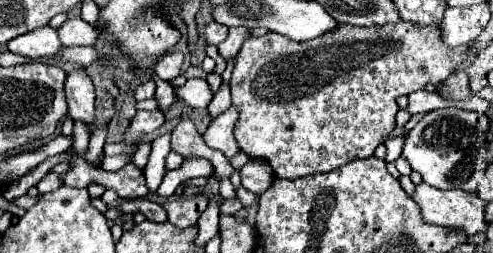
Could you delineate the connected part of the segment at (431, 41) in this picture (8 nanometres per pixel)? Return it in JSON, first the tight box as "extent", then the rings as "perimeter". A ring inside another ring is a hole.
{"extent":[230,22,474,178],"perimeter":[[[390,22],[384,26],[350,26],[350,24],[338,24],[336,28],[332,28],[330,32],[324,32],[322,36],[308,40],[308,42],[294,42],[288,40],[276,32],[268,32],[264,36],[248,36],[236,56],[236,64],[234,64],[234,72],[232,72],[232,80],[230,80],[230,92],[232,92],[232,104],[240,110],[240,120],[234,126],[234,136],[236,142],[240,146],[240,150],[244,150],[250,158],[258,158],[258,160],[266,160],[274,174],[278,178],[302,178],[314,172],[328,172],[334,170],[338,166],[344,166],[348,160],[354,158],[370,158],[374,154],[374,148],[378,144],[384,142],[384,136],[388,136],[396,126],[394,126],[394,118],[398,112],[398,104],[396,98],[410,94],[414,90],[424,88],[428,82],[430,84],[438,84],[442,80],[446,80],[466,58],[470,48],[474,48],[474,44],[464,44],[458,48],[448,48],[442,42],[442,28],[440,24],[432,24],[432,26],[418,26],[414,22]]]}

